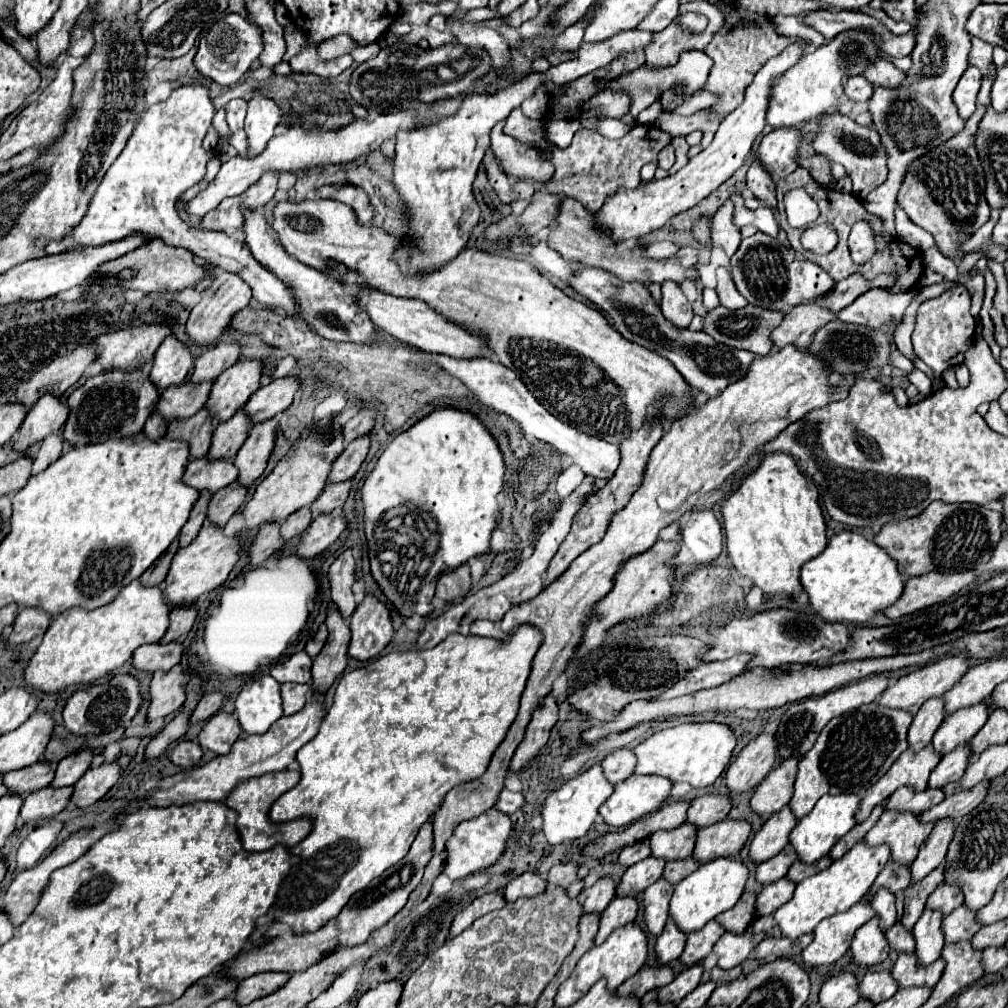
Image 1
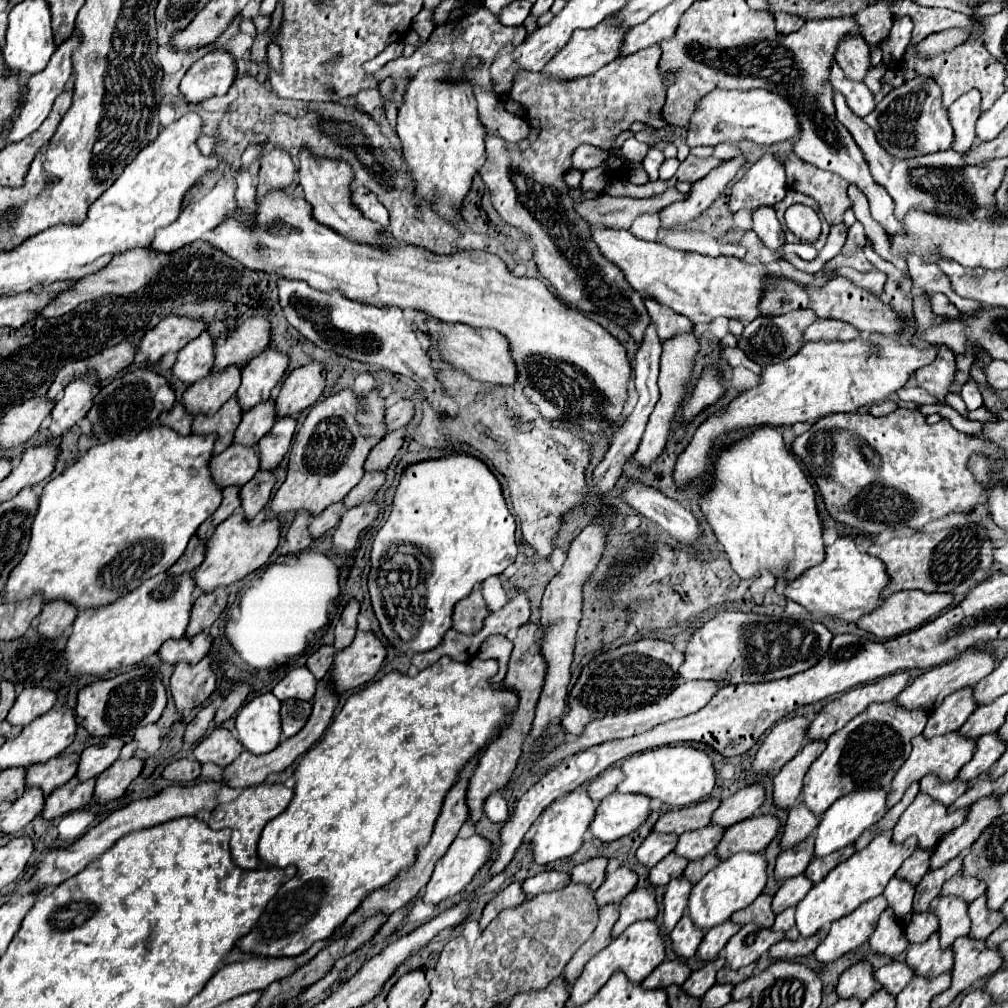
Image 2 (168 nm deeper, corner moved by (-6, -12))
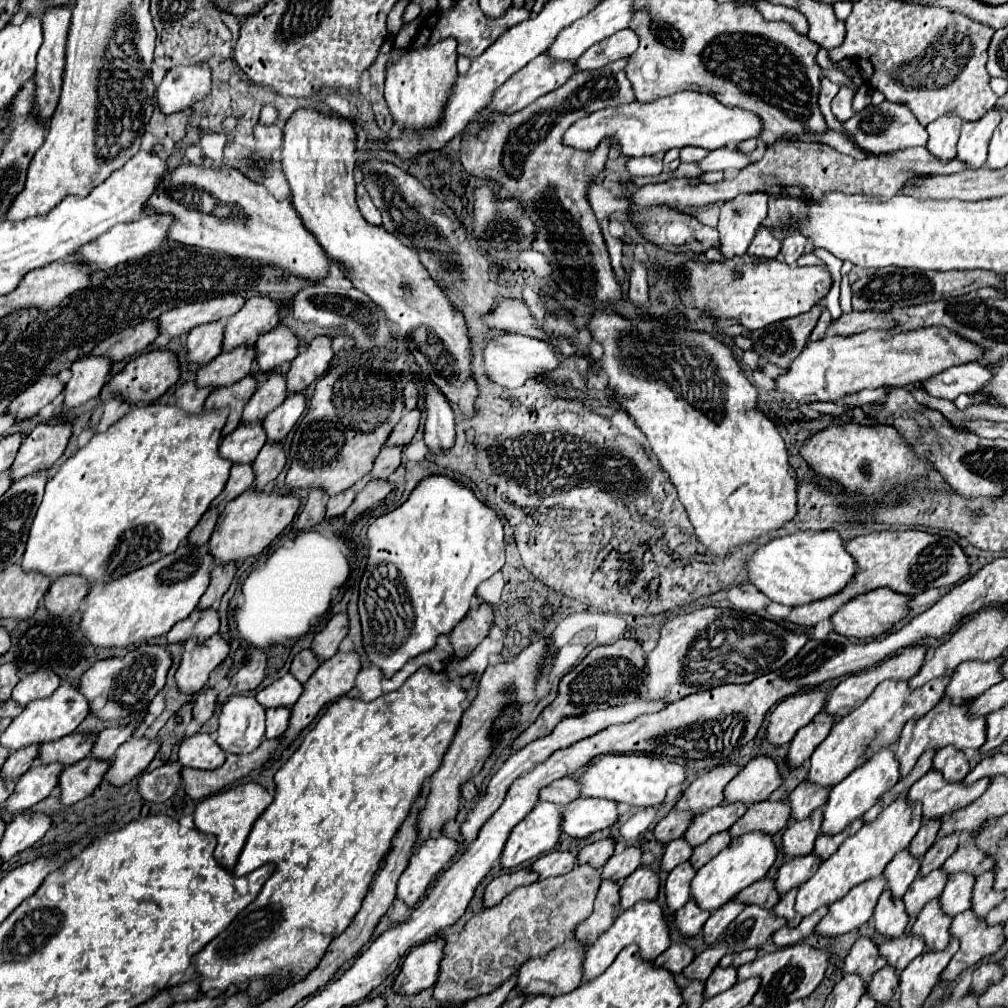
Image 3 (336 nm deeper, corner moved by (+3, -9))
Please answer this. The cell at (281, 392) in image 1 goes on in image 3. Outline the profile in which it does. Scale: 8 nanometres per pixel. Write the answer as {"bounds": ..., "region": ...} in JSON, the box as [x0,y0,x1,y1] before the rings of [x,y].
{"bounds":[287,336,333,392],"region":[[[317,336],[303,352],[297,354],[297,358],[291,362],[291,370],[287,372],[287,392],[299,392],[305,386],[309,386],[313,380],[321,378],[329,362],[333,360],[333,338],[327,336]]]}

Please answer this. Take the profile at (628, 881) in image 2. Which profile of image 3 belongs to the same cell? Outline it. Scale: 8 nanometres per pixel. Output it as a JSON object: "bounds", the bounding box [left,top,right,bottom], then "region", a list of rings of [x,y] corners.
{"bounds":[601,846,641,880],"region":[[[627,846],[621,854],[613,854],[609,858],[601,872],[605,880],[625,880],[633,870],[637,870],[639,864],[641,864],[641,848]]]}

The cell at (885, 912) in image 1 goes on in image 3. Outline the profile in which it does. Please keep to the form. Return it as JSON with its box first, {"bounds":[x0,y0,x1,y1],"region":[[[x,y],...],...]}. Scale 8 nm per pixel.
{"bounds":[885,850,921,898],"region":[[[901,850],[891,860],[891,864],[887,864],[885,876],[887,876],[887,886],[891,888],[893,896],[901,898],[907,892],[907,888],[919,874],[919,868],[921,868],[921,858],[911,856],[909,850]]]}

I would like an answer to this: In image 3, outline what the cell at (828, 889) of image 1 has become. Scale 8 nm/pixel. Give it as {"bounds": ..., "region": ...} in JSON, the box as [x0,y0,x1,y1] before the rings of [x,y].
{"bounds":[795,796,923,916],"region":[[[899,796],[895,802],[883,808],[883,812],[873,822],[863,824],[857,834],[849,836],[833,856],[823,860],[817,872],[799,888],[795,910],[801,916],[809,916],[821,904],[833,904],[835,900],[841,900],[853,886],[861,884],[863,880],[883,874],[885,866],[893,860],[893,856],[909,846],[913,836],[919,832],[921,824],[923,824],[921,806],[911,804],[907,796]]]}

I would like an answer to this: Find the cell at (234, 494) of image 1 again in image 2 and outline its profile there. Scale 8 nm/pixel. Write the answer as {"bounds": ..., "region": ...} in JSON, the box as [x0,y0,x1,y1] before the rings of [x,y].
{"bounds":[240,471,276,521],"region":[[[258,471],[242,489],[240,489],[240,509],[250,521],[266,503],[272,493],[276,477],[272,471]]]}

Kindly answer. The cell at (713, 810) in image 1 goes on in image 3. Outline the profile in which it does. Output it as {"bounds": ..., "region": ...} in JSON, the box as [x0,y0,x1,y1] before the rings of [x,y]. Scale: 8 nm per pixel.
{"bounds":[725,756,783,804],"region":[[[755,756],[725,788],[725,802],[743,800],[745,804],[755,804],[767,800],[779,786],[783,778],[779,774],[777,762],[771,756]]]}

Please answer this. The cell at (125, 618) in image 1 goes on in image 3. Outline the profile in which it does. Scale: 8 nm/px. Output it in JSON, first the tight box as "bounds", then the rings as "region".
{"bounds":[81,540,215,648],"region":[[[185,540],[179,548],[147,568],[139,568],[111,582],[97,582],[91,586],[85,598],[85,612],[81,620],[83,632],[97,648],[115,648],[131,646],[157,638],[173,628],[173,624],[189,618],[197,608],[199,598],[209,586],[211,570],[215,558],[209,552],[209,546],[195,546]]]}

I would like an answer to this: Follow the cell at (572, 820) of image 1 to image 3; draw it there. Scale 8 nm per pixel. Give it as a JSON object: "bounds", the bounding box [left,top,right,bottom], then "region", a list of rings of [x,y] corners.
{"bounds":[501,804,561,868],"region":[[[535,804],[535,808],[511,830],[505,848],[501,852],[501,868],[515,868],[523,862],[547,854],[559,840],[559,816],[561,806]]]}

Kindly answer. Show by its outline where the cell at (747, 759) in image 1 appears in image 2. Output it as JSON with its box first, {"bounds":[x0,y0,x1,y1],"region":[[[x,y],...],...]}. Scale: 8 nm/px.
{"bounds":[752,717,810,777],"region":[[[794,717],[794,719],[774,725],[772,731],[762,741],[752,761],[752,771],[764,777],[782,769],[782,765],[790,761],[804,747],[806,743],[804,731],[808,723],[810,721],[806,717]]]}

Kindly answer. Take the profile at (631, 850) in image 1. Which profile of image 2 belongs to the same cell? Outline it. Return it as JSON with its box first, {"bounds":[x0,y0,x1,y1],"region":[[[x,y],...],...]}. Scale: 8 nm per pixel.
{"bounds":[636,833,676,869],"region":[[[650,833],[646,841],[640,845],[636,851],[636,859],[640,865],[652,869],[658,861],[662,861],[672,849],[676,847],[676,835],[660,835],[660,833]]]}

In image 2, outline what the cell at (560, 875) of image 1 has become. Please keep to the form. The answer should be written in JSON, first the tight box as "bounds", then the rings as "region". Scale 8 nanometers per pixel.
{"bounds":[572,857,608,892],"region":[[[596,857],[596,859],[590,859],[582,865],[576,865],[572,869],[572,883],[582,883],[582,885],[588,885],[592,892],[595,892],[602,881],[604,881],[604,871],[606,871],[606,863],[608,859],[606,857]]]}

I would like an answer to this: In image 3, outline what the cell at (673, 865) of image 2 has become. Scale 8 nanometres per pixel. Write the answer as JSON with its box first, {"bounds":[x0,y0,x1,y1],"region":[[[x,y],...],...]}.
{"bounds":[661,838,693,870],"region":[[[685,838],[671,840],[665,846],[665,854],[663,854],[663,860],[661,860],[661,870],[673,870],[677,864],[687,862],[691,858],[691,852],[693,852],[693,848],[689,846],[689,842]]]}

